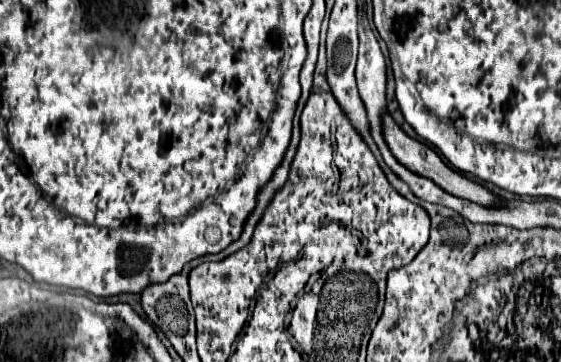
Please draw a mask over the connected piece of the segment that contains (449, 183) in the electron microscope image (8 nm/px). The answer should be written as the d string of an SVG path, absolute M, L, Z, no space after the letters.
M385 115L385 119L383 119L383 131L385 131L387 145L393 149L393 155L395 155L405 167L409 167L411 171L415 171L415 173L419 173L419 175L425 175L427 179L435 181L439 187L445 187L445 191L449 191L449 193L455 195L455 197L469 199L469 201L479 203L479 205L485 205L485 207L497 205L497 197L495 197L491 191L487 191L487 189L485 189L483 185L479 185L479 183L473 183L473 181L465 179L461 173L449 169L449 167L439 159L439 155L437 155L433 149L429 149L429 147L427 147L425 143L421 143L421 141L415 141L415 139L411 139L411 137L407 137L407 135L399 129L399 125L391 119L391 115Z

